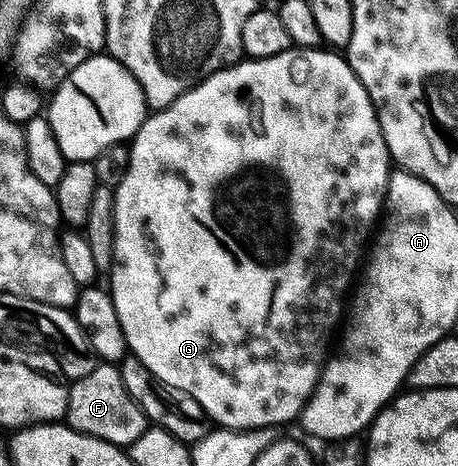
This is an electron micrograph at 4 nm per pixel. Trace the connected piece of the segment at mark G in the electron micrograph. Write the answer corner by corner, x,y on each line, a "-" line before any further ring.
292,46
269,58
244,58
206,76
167,108
152,111
136,130
129,147
129,170
125,170
125,178
121,178
114,189
115,265
111,268
109,291
121,330
125,330
130,355
138,358
161,382
189,394
189,398
201,406
208,421
215,423
216,420
220,429
275,428
290,420
298,421
323,377
332,351
331,339
339,323
340,328
344,323
349,293
364,263
369,241
380,223
393,171
393,161
381,134
379,113
365,86
361,86
357,74
353,74
338,51
323,46

